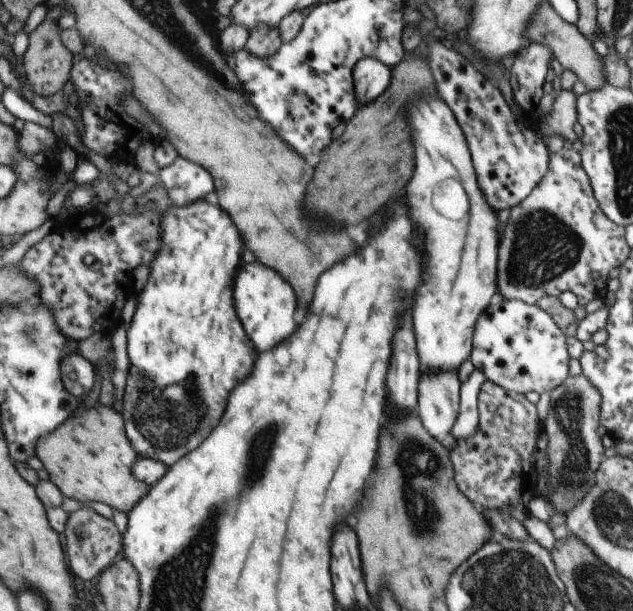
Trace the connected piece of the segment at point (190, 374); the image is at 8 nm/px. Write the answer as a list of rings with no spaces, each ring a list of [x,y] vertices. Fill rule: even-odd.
[[[204,200],[196,201],[185,207],[172,205],[170,210],[164,213],[161,237],[162,246],[159,255],[151,264],[150,282],[147,281],[142,290],[142,294],[138,300],[138,307],[136,308],[129,331],[127,332],[131,367],[124,397],[124,406],[120,408],[120,411],[125,418],[125,427],[130,442],[134,442],[134,448],[136,448],[137,453],[144,458],[156,459],[157,461],[163,462],[170,468],[172,465],[176,465],[176,462],[180,458],[184,458],[186,454],[190,454],[192,450],[196,450],[212,434],[212,430],[220,424],[232,390],[252,374],[252,370],[256,366],[256,360],[258,360],[258,350],[256,350],[254,342],[248,338],[248,334],[244,332],[244,326],[242,326],[242,322],[240,322],[240,318],[236,314],[236,308],[234,308],[234,296],[232,296],[232,292],[234,292],[234,284],[237,280],[236,272],[243,265],[240,256],[242,256],[242,250],[244,250],[244,240],[242,240],[242,236],[240,236],[240,232],[236,228],[236,224],[232,222],[232,218],[222,208],[212,206],[212,204],[208,204]],[[180,388],[182,388],[182,392],[178,392],[178,400],[188,396],[188,402],[172,402],[172,398],[164,396],[164,392],[168,392],[168,390],[180,390]]]

